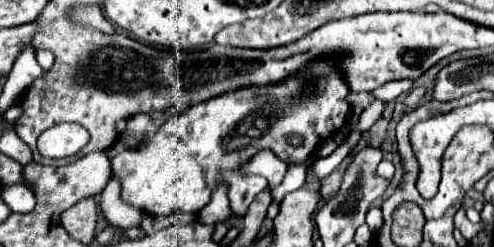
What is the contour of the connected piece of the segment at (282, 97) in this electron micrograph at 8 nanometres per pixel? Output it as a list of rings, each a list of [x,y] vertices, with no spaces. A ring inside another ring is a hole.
[[[317,58],[307,66],[303,66],[297,74],[291,74],[289,78],[285,78],[283,82],[277,82],[271,86],[243,86],[227,94],[213,96],[201,104],[195,104],[185,112],[171,116],[139,148],[127,148],[111,158],[113,172],[121,178],[123,202],[137,206],[139,210],[151,216],[169,216],[175,212],[199,212],[211,200],[211,194],[217,188],[217,182],[225,178],[231,186],[229,190],[231,210],[239,214],[239,218],[243,218],[249,204],[255,200],[255,196],[267,188],[267,178],[233,172],[233,168],[239,168],[245,160],[249,160],[259,150],[273,150],[277,158],[287,164],[303,162],[321,140],[325,140],[327,136],[335,134],[345,126],[351,110],[349,102],[345,100],[349,94],[351,94],[351,88],[347,84],[347,78],[339,70],[339,62],[335,62],[335,58]],[[291,132],[303,134],[305,144],[299,148],[289,146],[285,142],[285,134],[291,134]]]

